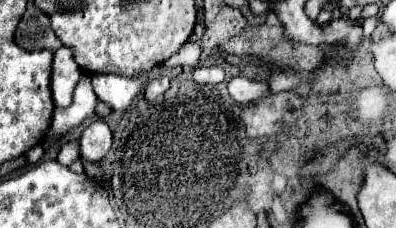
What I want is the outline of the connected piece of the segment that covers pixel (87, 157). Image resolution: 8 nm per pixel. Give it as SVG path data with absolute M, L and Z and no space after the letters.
M96 119L94 123L90 123L82 131L80 157L84 161L96 163L110 151L110 145L112 145L112 131L110 131L110 127L102 119Z

